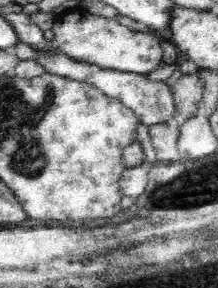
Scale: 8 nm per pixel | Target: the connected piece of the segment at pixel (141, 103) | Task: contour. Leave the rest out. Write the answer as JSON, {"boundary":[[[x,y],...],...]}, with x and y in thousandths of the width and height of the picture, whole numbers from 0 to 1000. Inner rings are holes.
{"boundary":[[[92,146],[78,163],[87,208],[165,205],[211,233],[211,247],[229,253],[275,257],[330,278],[394,281],[427,292],[472,326],[500,340],[541,347],[578,375],[592,375],[619,410],[642,413],[683,434],[771,424],[771,417],[817,413],[807,396],[807,351],[798,319],[784,302],[784,274],[775,278],[697,278],[679,257],[555,253],[509,243],[450,240],[445,229],[404,219],[349,215],[312,201],[294,184],[257,188],[257,194],[216,194],[216,188],[165,188],[147,181],[133,160]]]}

